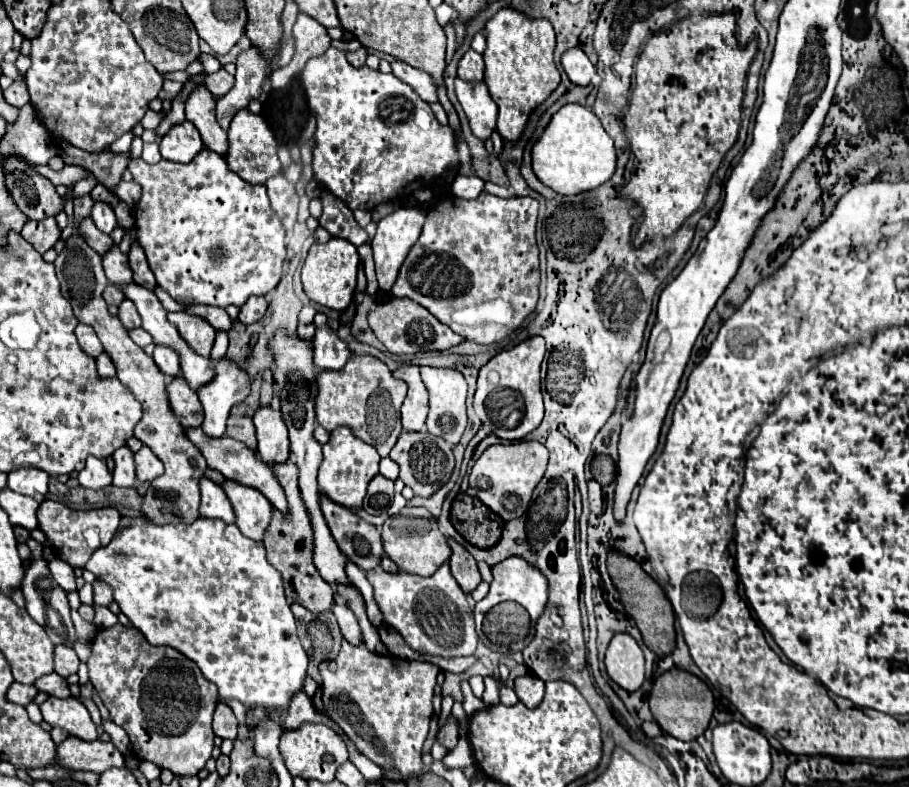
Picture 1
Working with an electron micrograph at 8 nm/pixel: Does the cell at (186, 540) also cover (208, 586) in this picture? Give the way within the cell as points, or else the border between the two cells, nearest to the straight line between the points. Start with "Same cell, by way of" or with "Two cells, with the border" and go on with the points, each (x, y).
Same cell, by way of (195, 563)

